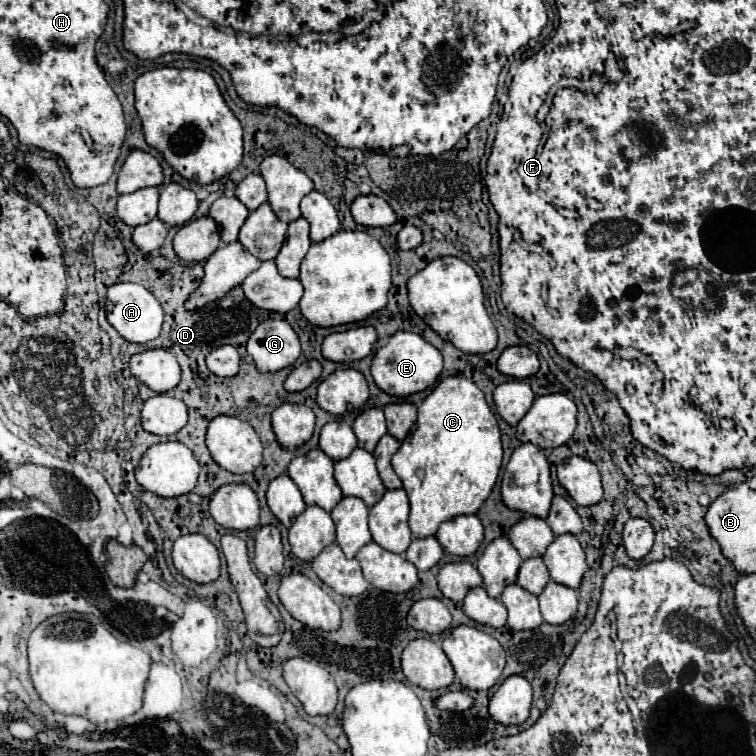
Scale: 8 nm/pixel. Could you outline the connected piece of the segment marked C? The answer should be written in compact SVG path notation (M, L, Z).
M462 376L444 378L418 406L418 420L392 458L392 468L400 476L410 500L410 530L414 538L436 534L438 526L460 514L476 514L490 496L502 466L502 442L498 420L494 418L484 392Z

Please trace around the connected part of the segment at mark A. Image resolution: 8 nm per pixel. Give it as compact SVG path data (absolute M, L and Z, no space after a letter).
M120 282L108 288L106 316L108 316L108 322L120 332L122 338L126 338L128 342L140 342L140 344L158 338L164 322L164 310L158 298L142 284L130 284L130 282Z

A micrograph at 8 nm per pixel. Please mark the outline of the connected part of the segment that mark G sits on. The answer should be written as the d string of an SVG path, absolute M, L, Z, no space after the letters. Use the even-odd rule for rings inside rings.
M266 320L248 338L248 354L260 372L292 366L300 356L300 340L286 320Z

